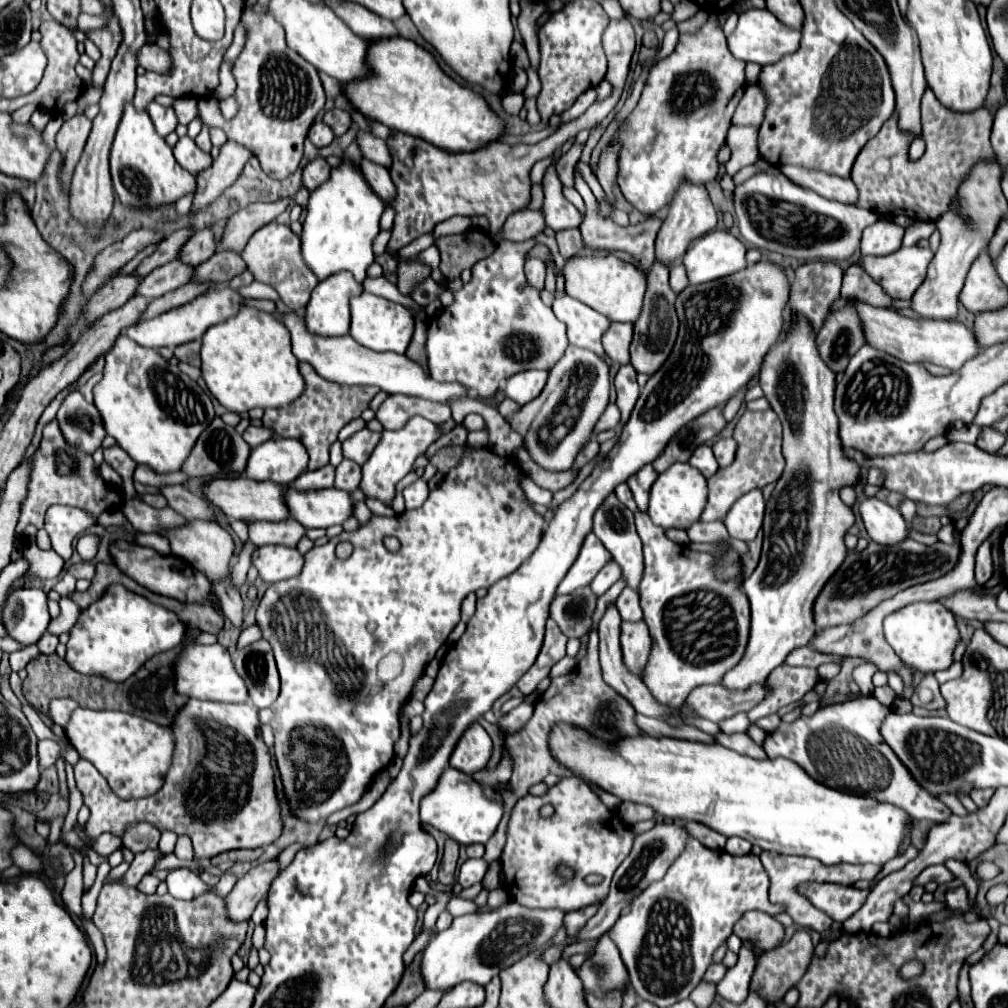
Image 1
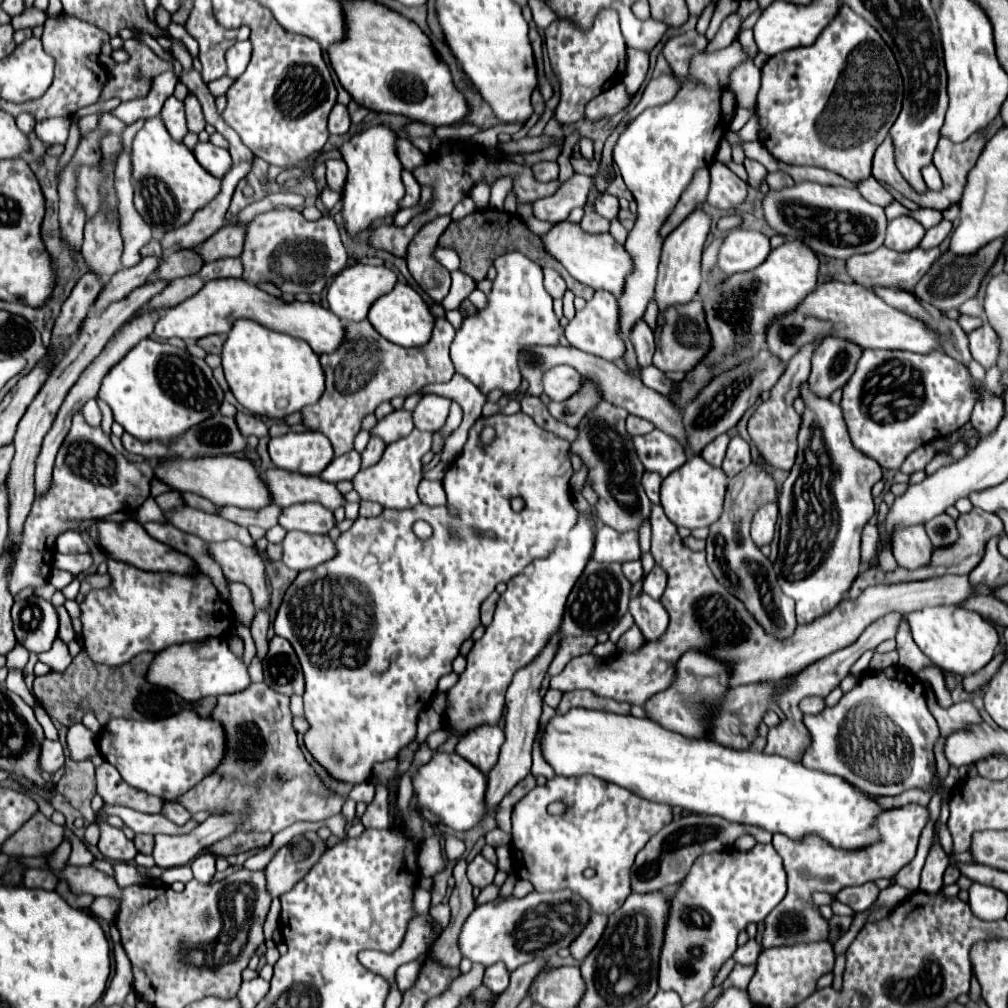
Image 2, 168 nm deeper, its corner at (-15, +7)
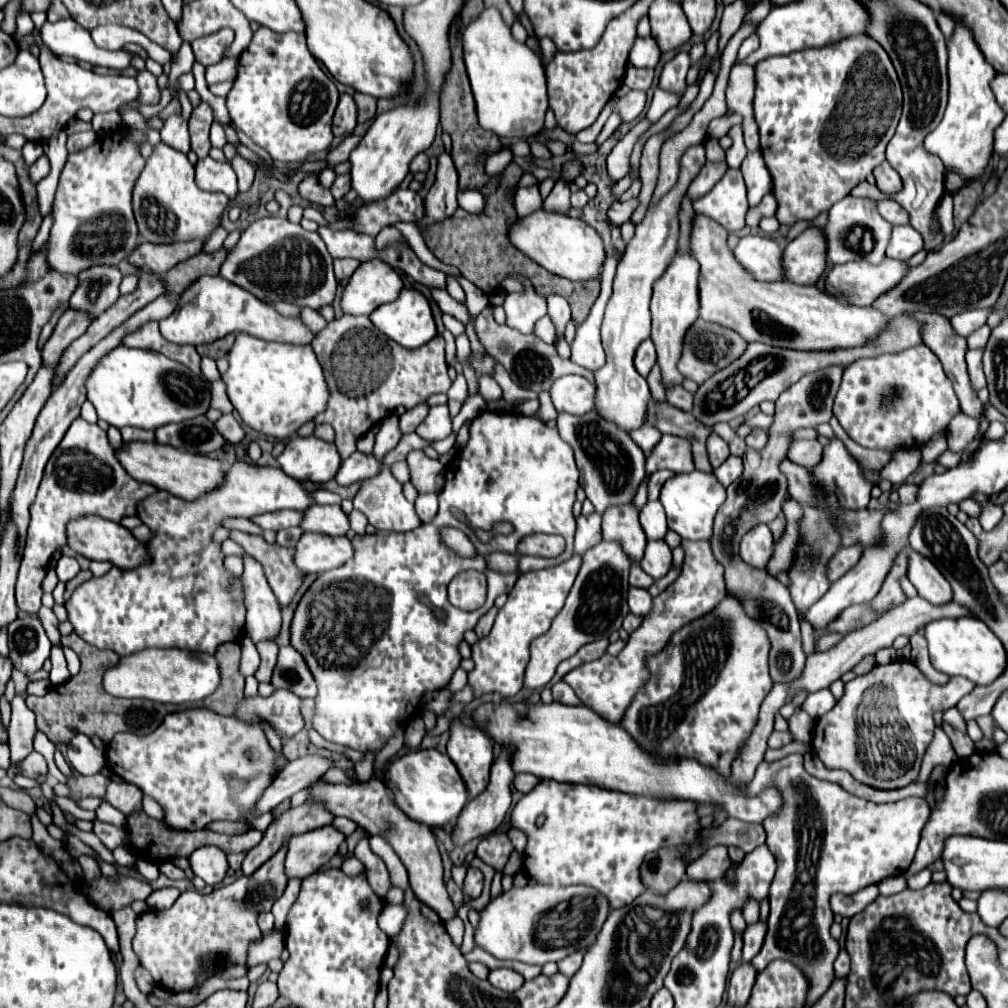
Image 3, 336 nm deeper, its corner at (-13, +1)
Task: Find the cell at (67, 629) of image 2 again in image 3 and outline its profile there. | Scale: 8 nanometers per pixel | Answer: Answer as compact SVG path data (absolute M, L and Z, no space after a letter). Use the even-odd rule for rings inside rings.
M43 606L43 608L39 610L39 614L37 614L37 616L41 616L41 622L43 622L43 626L45 626L45 632L47 632L49 640L51 640L53 644L59 644L59 642L61 642L61 634L59 634L59 620L57 620L57 616L53 614L53 610Z

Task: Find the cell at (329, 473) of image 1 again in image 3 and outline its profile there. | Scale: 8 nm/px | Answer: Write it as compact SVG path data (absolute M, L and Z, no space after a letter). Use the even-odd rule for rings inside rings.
M355 452L351 454L347 460L341 462L339 472L335 474L337 484L341 486L349 486L355 482L361 482L365 478L371 478L373 474L377 474L381 462L377 462L371 454L363 454L363 452Z

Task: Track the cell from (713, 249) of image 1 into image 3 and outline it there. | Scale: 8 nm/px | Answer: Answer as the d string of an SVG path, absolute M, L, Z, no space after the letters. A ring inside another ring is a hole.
M743 236L733 250L733 256L755 280L781 280L781 252L781 246L767 236Z

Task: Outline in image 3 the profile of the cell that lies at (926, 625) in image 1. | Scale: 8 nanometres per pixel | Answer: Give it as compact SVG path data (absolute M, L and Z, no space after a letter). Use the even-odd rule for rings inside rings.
M941 618L929 622L925 626L925 640L933 668L947 676L965 676L975 684L989 684L1005 670L1005 650L979 618Z

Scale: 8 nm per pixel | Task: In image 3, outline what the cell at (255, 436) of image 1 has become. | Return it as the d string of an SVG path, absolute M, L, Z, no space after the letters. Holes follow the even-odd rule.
M223 414L217 422L215 422L217 430L225 436L225 440L229 444L239 444L245 438L245 430L241 428L241 424L235 420L233 414Z

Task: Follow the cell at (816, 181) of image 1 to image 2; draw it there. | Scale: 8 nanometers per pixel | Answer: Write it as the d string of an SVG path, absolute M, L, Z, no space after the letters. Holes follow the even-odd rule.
M867 178L867 180L861 180L859 182L859 192L871 202L871 204L877 204L881 208L889 206L893 202L893 196L879 184L875 182L875 178Z

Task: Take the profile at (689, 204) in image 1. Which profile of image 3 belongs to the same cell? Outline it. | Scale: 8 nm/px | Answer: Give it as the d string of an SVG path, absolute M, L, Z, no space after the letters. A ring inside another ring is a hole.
M677 252L663 272L663 276L653 284L653 298L651 298L651 314L653 314L653 330L651 340L657 348L657 362L661 366L661 376L669 386L681 384L683 376L677 372L675 364L681 354L681 338L685 330L695 322L699 316L699 262L693 258L691 252Z

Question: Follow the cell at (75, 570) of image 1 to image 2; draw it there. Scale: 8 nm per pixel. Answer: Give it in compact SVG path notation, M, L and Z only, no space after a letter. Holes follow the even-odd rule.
M57 552L53 558L53 566L77 576L79 572L85 572L91 566L91 556L89 554L59 554Z

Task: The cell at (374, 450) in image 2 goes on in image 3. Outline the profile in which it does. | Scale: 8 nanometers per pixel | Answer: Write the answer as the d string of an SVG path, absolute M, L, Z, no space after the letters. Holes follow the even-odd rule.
M391 414L391 416L387 416L387 418L381 422L381 428L379 428L377 436L375 436L375 448L373 448L373 456L375 456L379 462L383 460L383 456L385 456L389 450L393 450L393 448L397 446L399 438L401 438L401 432L397 430L397 422L399 422L397 414Z

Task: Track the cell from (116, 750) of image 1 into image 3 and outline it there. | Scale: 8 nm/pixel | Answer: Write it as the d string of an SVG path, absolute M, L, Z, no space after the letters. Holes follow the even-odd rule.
M205 708L173 712L155 732L147 736L119 732L105 746L105 758L113 774L121 776L129 784L135 784L137 788L141 788L143 794L159 802L165 810L165 820L171 824L171 828L177 830L197 830L205 828L205 824L209 824L211 820L241 818L241 814L247 814L255 806L265 786L271 784L275 764L283 768L285 762L289 762L285 756L277 756L271 750L261 726L245 726L231 716L221 716Z

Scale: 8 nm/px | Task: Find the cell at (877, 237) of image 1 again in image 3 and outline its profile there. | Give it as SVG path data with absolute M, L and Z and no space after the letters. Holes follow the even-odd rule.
M909 224L893 226L893 234L887 246L887 256L895 260L909 260L913 254L923 250L923 236Z

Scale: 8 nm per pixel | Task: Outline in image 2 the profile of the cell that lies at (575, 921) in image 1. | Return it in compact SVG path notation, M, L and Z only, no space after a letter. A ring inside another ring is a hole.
M595 912L591 914L591 920L585 926L585 930L571 942L569 950L571 950L571 956L575 960L583 960L595 948L595 944L599 942L599 938L601 938L601 934L605 930L605 924L607 924L607 916L595 914Z

